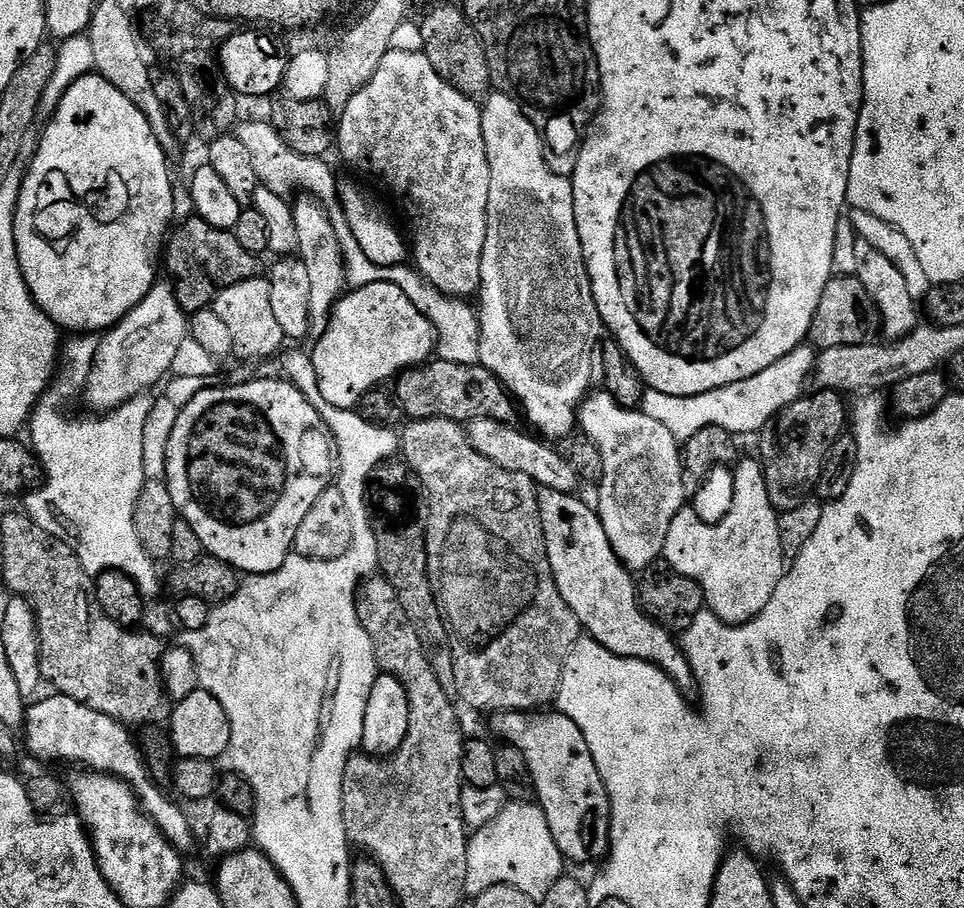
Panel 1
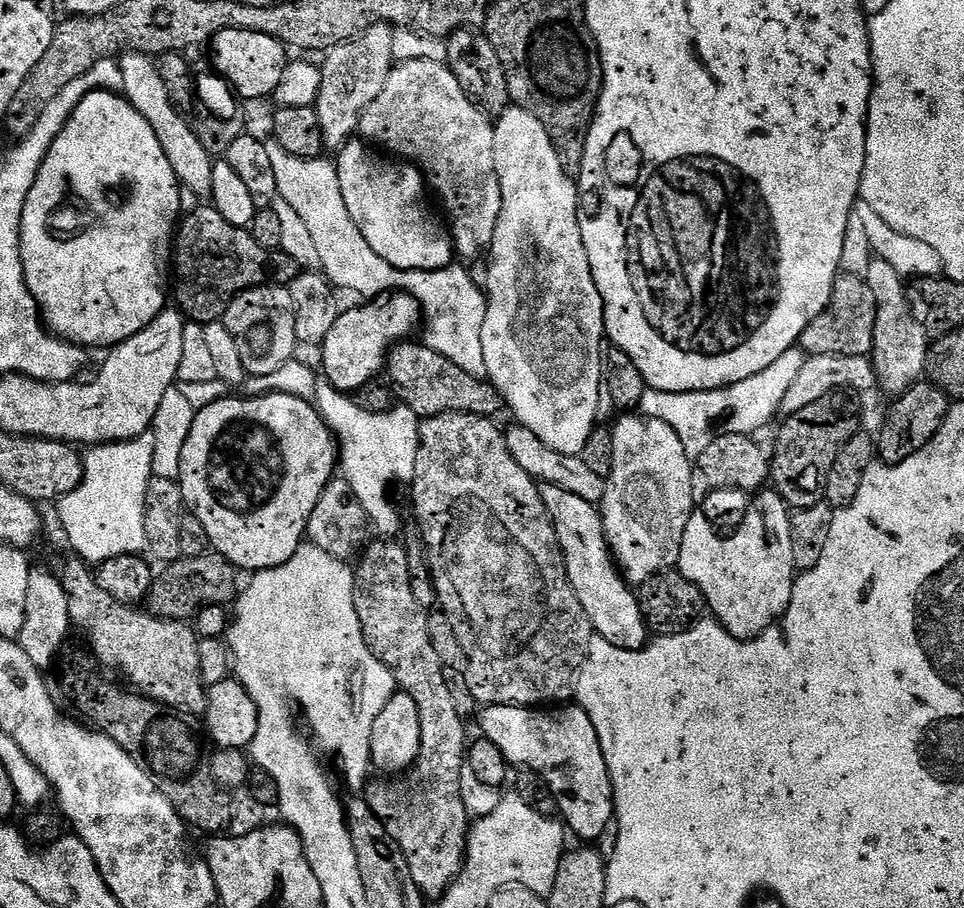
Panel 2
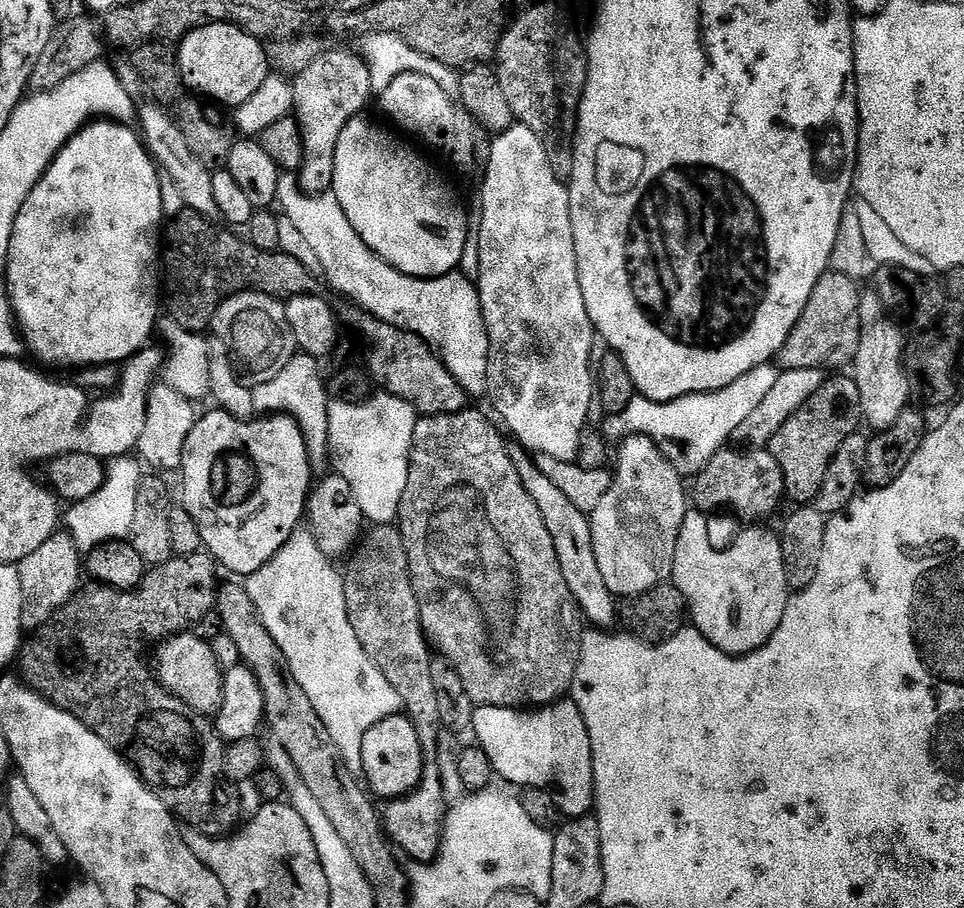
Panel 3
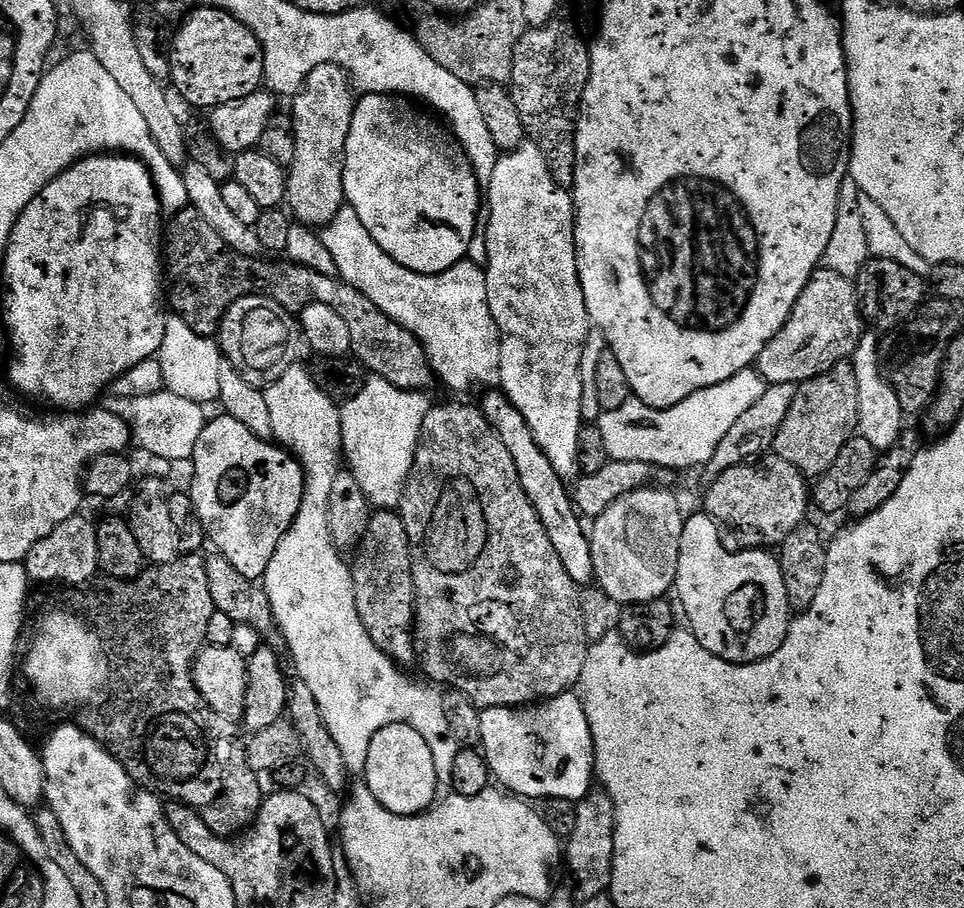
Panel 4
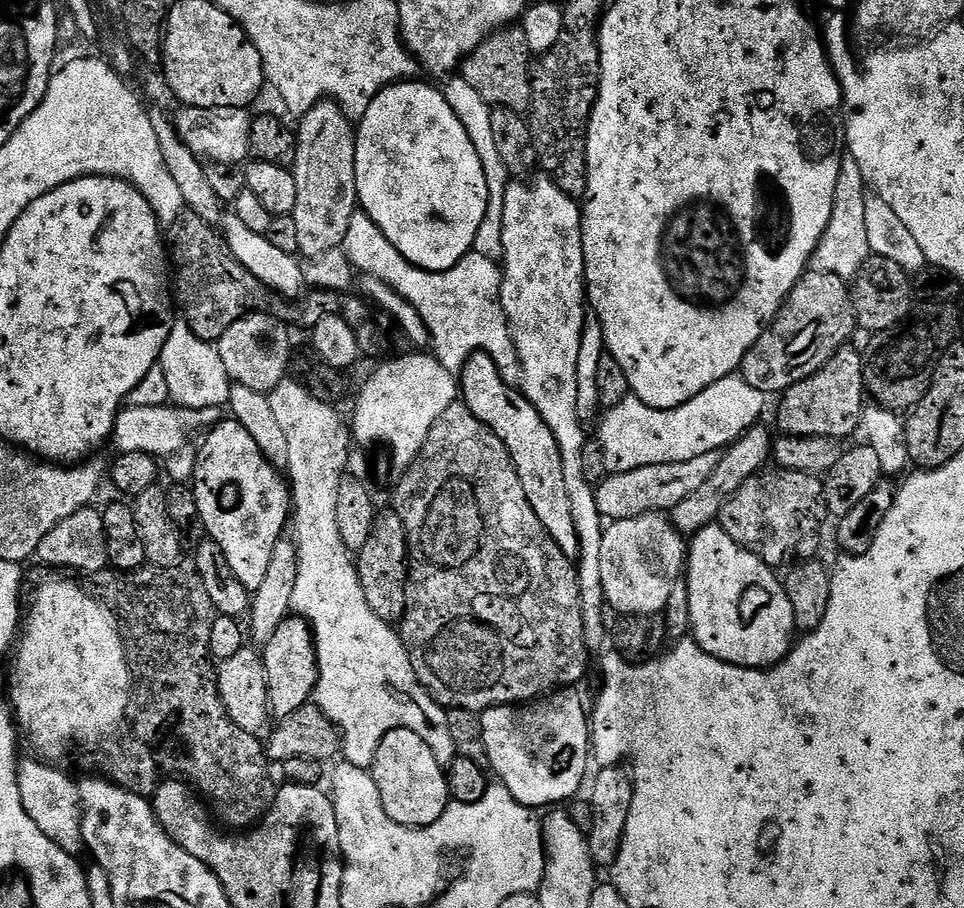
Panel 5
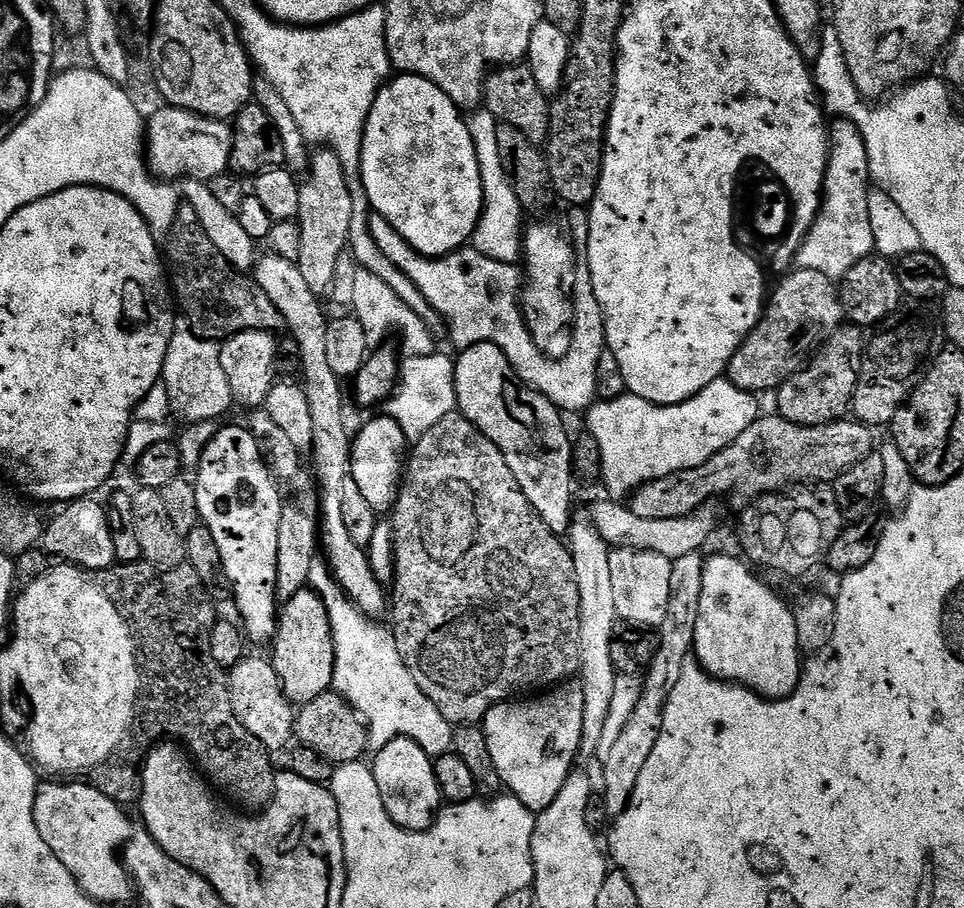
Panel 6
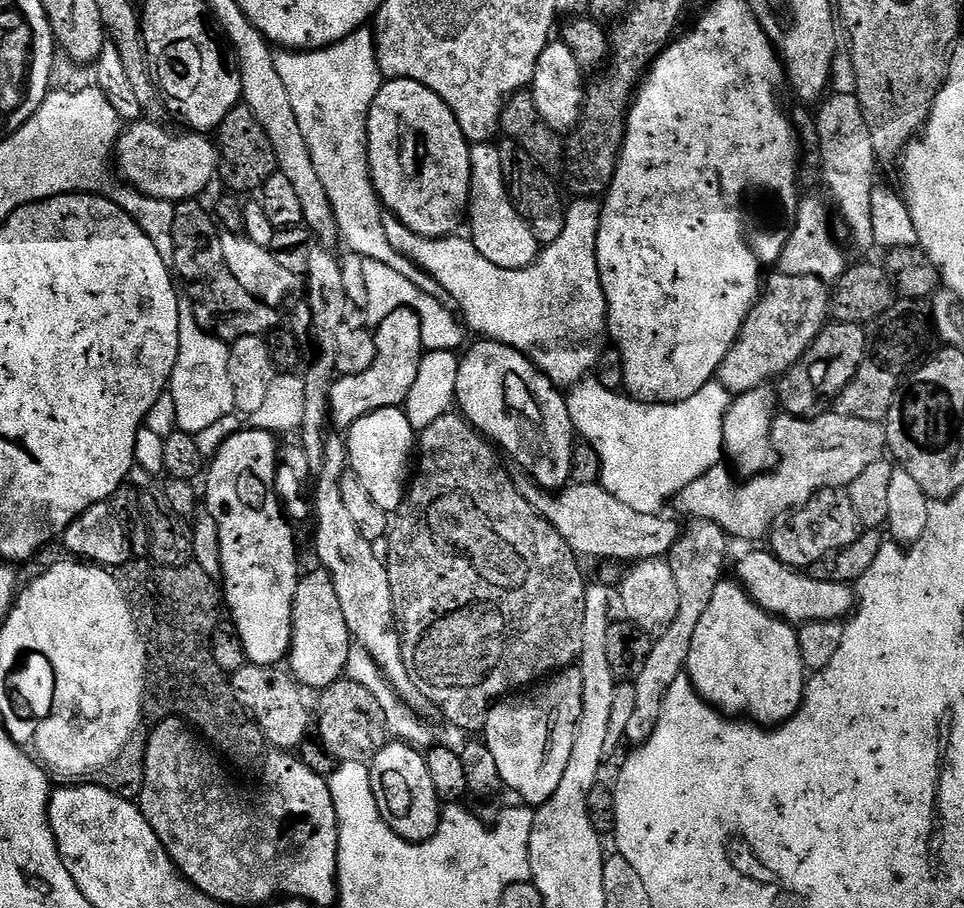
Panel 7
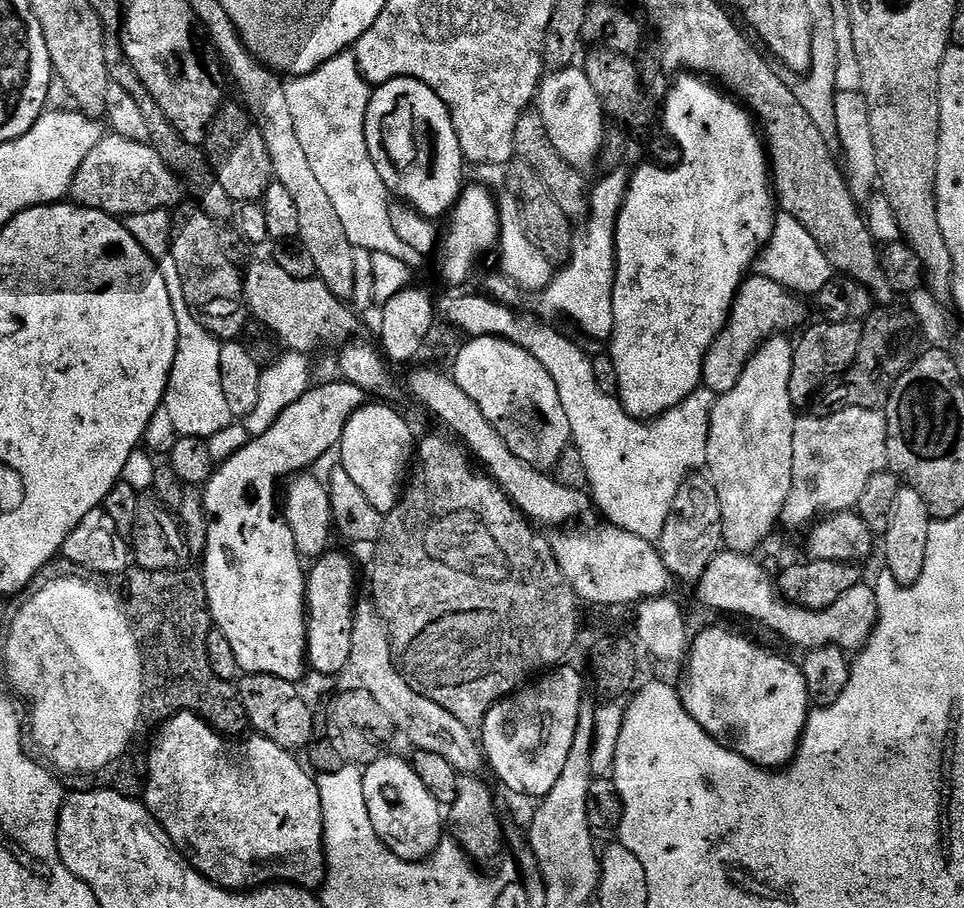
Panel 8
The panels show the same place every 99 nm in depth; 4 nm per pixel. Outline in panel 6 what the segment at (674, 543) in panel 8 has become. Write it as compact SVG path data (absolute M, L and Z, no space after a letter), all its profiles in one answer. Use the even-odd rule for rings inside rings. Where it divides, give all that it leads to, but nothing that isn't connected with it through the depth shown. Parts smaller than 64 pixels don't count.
M699 553L688 554L673 561L670 575L670 600L667 614L658 627L659 648L647 671L643 675L642 694L632 711L628 724L624 726L618 741L614 743L609 755L602 761L604 797L602 803L605 813L612 818L620 816L628 808L638 775L649 761L658 738L661 737L664 708L674 687L678 686L682 667L691 657L694 633L698 624L698 602L702 602L702 574L705 557Z

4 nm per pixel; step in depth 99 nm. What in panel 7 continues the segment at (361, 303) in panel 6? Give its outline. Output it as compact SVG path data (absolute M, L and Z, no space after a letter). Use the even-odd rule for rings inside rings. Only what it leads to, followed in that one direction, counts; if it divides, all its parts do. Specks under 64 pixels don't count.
M364 259L362 267L367 287L367 303L362 310L362 316L369 320L369 322L367 321L369 325L378 326L382 322L382 318L386 318L386 314L394 314L394 310L399 308L409 308L414 310L414 314L418 314L418 322L422 326L422 342L425 353L432 351L456 352L465 347L465 325L462 323L461 317L439 295L422 294L422 290L418 290L418 286L414 286L414 282L402 278L402 274L390 270L390 266L386 266L382 262Z

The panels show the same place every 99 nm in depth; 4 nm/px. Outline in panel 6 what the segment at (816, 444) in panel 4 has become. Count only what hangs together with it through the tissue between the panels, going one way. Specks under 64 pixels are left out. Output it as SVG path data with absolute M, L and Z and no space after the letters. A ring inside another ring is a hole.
M841 326L800 371L780 385L775 393L778 415L802 427L826 426L849 415L864 357L866 336L860 332L856 326Z

